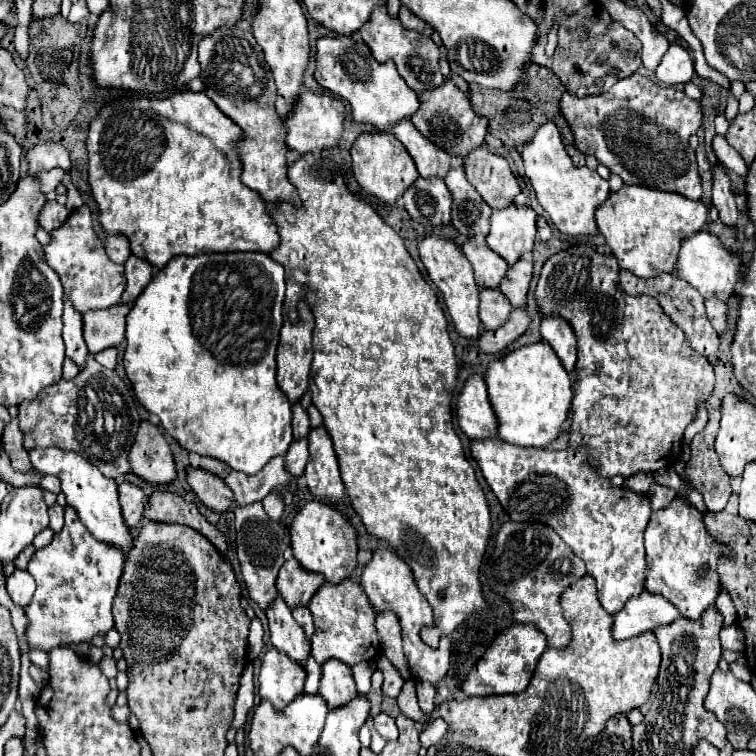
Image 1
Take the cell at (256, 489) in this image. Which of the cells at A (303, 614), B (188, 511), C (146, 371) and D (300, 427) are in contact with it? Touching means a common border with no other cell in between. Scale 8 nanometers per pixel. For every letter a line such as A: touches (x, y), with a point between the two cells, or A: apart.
A: apart
B: apart
C: touches (258, 471)
D: apart

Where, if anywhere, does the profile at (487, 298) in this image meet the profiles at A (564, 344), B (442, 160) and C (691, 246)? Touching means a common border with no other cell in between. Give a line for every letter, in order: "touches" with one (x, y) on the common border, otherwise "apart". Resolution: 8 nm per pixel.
A: apart
B: apart
C: apart

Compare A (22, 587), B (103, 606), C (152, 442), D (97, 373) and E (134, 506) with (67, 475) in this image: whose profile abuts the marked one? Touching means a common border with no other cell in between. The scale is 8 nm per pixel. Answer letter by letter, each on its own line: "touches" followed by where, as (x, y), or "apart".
A: apart
B: touches (91, 534)
C: apart
D: touches (78, 454)
E: touches (121, 511)

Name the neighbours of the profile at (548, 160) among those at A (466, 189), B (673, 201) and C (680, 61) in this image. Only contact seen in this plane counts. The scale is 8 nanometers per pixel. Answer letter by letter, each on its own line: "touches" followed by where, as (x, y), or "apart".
A: apart
B: touches (597, 209)
C: apart

